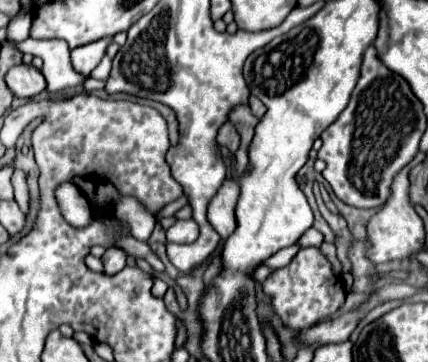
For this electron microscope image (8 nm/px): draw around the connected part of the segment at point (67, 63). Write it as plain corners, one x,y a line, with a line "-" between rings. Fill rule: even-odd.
28,37
26,41
18,43
20,51
32,53
44,61
44,77
48,83
48,91
62,91
68,87
84,85
88,79
86,75
78,73
70,59
68,43
60,39
42,40

